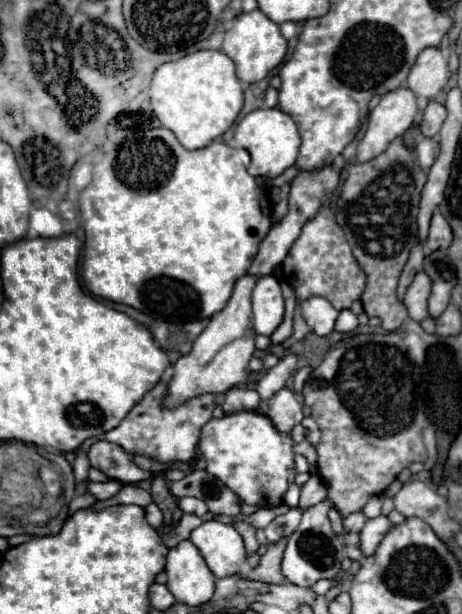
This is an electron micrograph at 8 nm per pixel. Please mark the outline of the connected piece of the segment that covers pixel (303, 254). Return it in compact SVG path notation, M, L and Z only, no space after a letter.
M323 204L317 212L315 218L311 218L299 238L293 242L289 256L281 264L283 268L283 278L289 282L289 286L295 290L299 300L307 300L311 296L321 296L329 300L337 310L351 308L355 300L361 298L365 286L367 286L367 276L357 264L347 240L345 232L335 220L335 214L329 204Z

